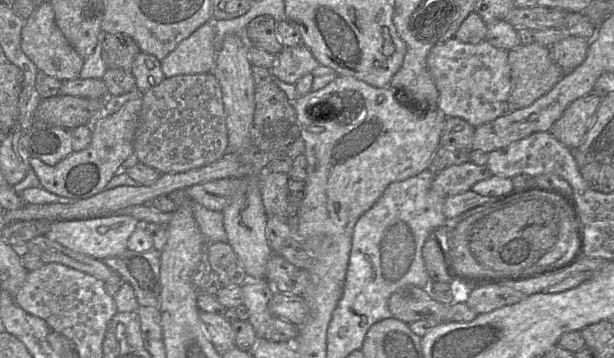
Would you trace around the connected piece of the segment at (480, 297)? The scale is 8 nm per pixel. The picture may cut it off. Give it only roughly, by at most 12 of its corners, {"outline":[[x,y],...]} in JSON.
{"outline":[[484,283],[473,286],[466,304],[480,315],[516,304],[525,294]]}

